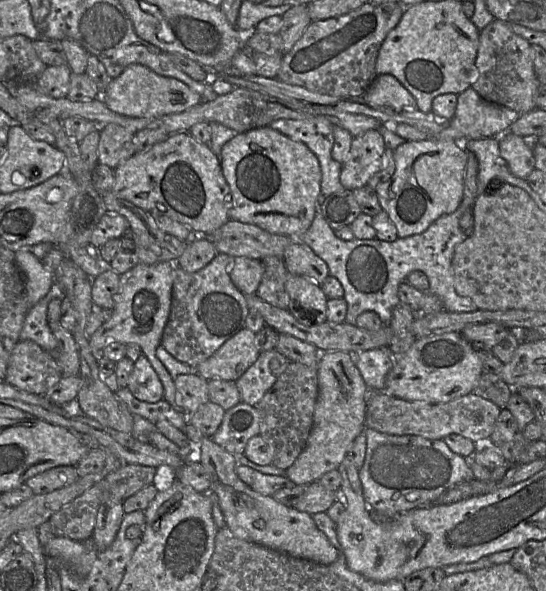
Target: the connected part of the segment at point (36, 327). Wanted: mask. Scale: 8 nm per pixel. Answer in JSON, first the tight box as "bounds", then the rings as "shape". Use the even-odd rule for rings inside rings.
{"bounds":[19,283,64,352],"shape":[[[53,283],[48,294],[29,309],[19,340],[31,340],[47,352],[55,350],[57,340],[47,322],[48,304],[53,299],[62,301],[64,297],[64,293]]]}

